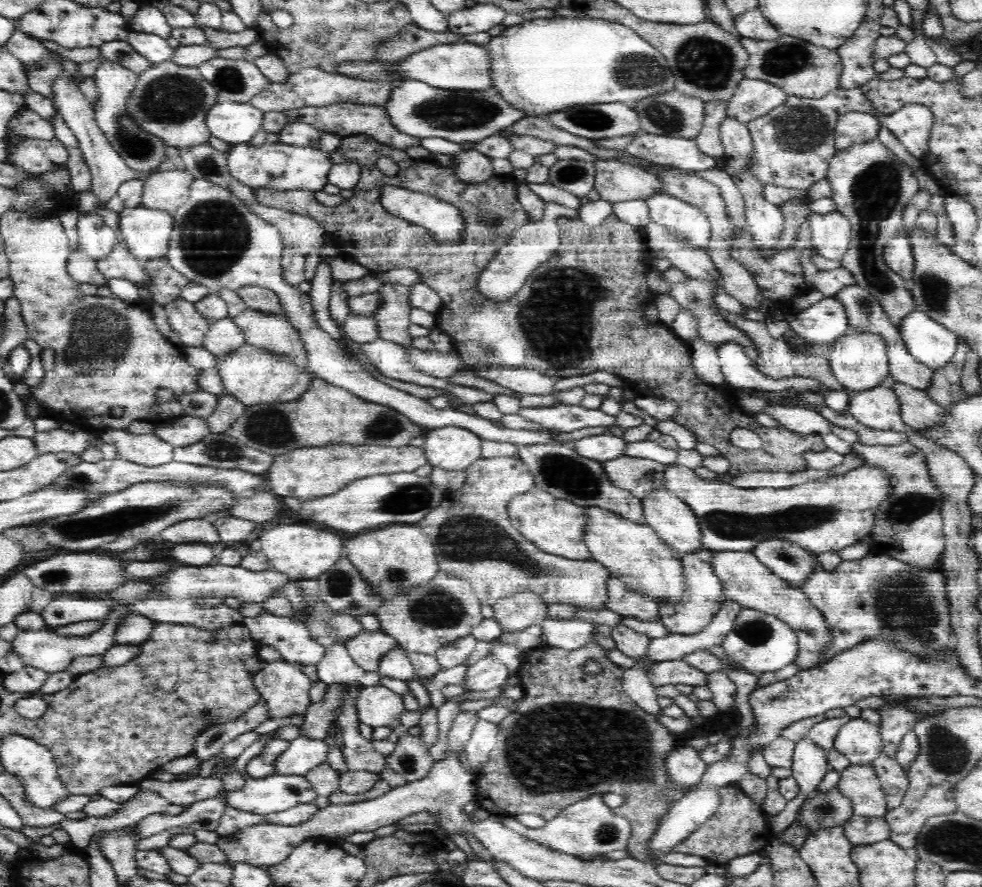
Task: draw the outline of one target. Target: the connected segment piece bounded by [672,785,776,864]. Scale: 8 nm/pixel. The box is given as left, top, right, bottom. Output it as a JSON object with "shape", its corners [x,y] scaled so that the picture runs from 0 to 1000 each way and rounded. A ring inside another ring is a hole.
{"shape":[[[749,886],[731,888],[730,915],[718,929],[706,936],[697,948],[690,949],[684,961],[709,964],[722,973],[740,974],[752,965],[779,959],[790,940],[783,933],[782,921],[775,906],[766,903]]]}

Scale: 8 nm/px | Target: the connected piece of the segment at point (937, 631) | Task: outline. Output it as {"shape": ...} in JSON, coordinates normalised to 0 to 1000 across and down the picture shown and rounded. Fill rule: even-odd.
{"shape":[[[884,625],[876,631],[857,632],[847,645],[841,644],[835,635],[830,640],[830,647],[816,663],[823,676],[839,693],[840,706],[843,706],[844,710],[844,722],[830,751],[843,746],[851,737],[866,733],[875,724],[889,719],[910,723],[919,734],[937,738],[937,743],[953,736],[962,736],[971,725],[966,698],[965,654],[959,643],[945,643],[935,636],[918,632],[914,628],[892,625]]]}

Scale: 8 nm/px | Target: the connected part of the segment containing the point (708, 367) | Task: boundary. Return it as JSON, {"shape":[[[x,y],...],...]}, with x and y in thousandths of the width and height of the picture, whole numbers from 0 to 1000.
{"shape":[[[717,384],[702,386],[705,397],[705,414],[709,418],[711,427],[721,434],[739,433],[733,418],[733,406],[731,405],[731,391]]]}

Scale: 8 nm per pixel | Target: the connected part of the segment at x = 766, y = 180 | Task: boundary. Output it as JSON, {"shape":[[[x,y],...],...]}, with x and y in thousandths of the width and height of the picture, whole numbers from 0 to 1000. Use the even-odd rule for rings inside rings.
{"shape":[[[876,98],[853,99],[833,112],[802,107],[794,121],[761,139],[768,159],[768,170],[763,176],[766,195],[778,209],[823,214],[842,197],[845,180],[853,170],[850,163],[851,139],[854,138],[855,130],[866,125],[896,131],[896,125],[882,110]]]}

